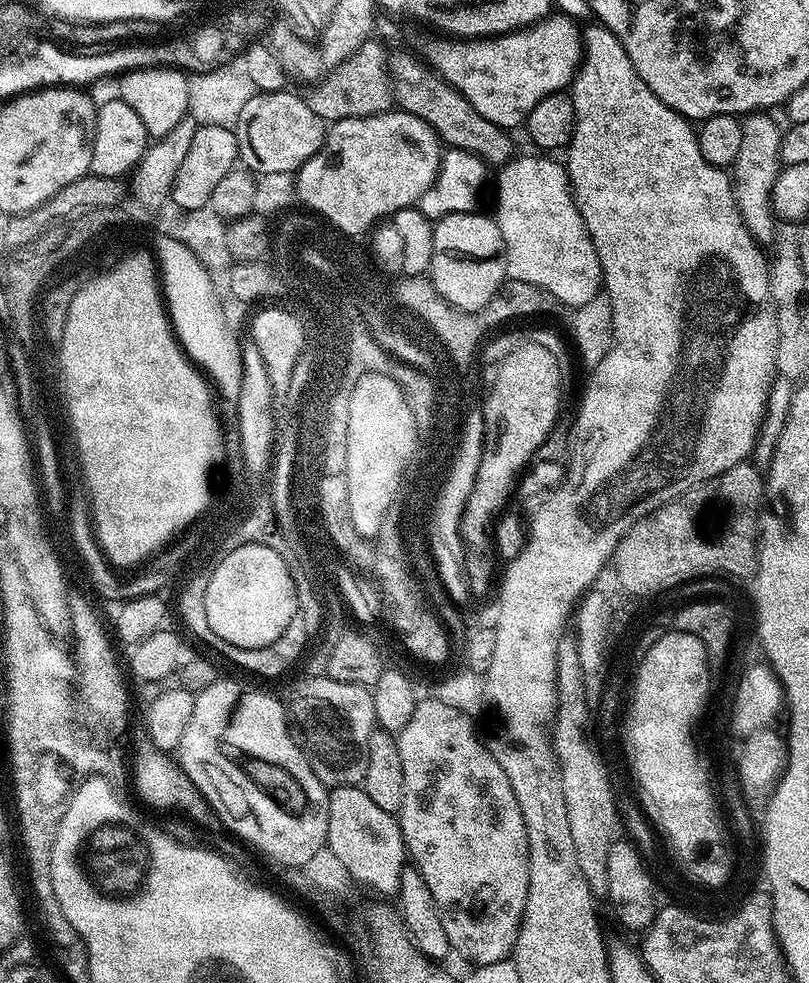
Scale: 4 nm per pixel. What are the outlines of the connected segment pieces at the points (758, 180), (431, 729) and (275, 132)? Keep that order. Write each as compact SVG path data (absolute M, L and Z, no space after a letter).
M759 110L747 113L741 119L741 149L738 150L738 158L732 165L731 182L740 217L748 232L758 242L765 242L764 240L771 236L774 222L776 223L771 204L772 188L782 167L779 152L783 133L771 116L771 113Z
M422 701L396 736L396 745L398 758L402 758L402 806L398 819L407 855L422 878L426 878L430 894L434 894L451 951L465 956L472 966L479 966L513 955L516 935L524 920L530 870L526 826L518 798L514 798L506 770L498 766L487 743L472 735L474 730L463 715L453 712L444 702Z
M257 91L246 102L246 106L242 108L242 112L238 114L234 131L236 133L236 151L239 163L247 171L259 174L261 177L263 177L262 175L280 176L283 172L289 172L289 174L295 173L324 144L326 121L318 114L314 114L314 110L310 110L308 101L303 95L295 96L294 93L288 91Z

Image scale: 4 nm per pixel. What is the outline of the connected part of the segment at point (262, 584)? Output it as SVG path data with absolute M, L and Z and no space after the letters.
M248 544L234 550L222 562L217 563L213 577L208 580L205 594L206 616L210 627L218 634L218 638L232 643L234 647L266 648L280 636L289 631L292 619L297 619L298 609L296 602L295 582L292 581L291 570L283 559L274 550L264 544Z

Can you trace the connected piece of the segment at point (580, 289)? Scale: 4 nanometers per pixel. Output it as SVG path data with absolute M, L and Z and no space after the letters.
M547 155L520 156L495 173L496 225L502 230L506 250L508 280L530 282L550 290L561 305L575 310L602 292L602 273L594 242L578 214L563 163L547 160Z

